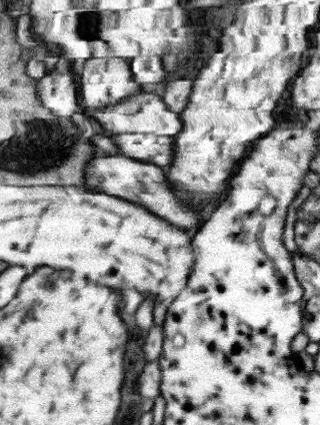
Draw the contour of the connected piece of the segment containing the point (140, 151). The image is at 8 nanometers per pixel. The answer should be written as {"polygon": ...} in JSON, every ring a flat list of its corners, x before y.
{"polygon":[[123,133,117,135,117,147,121,155,134,157,141,162,156,163,166,167,172,163,175,137,144,135,144,133]]}

